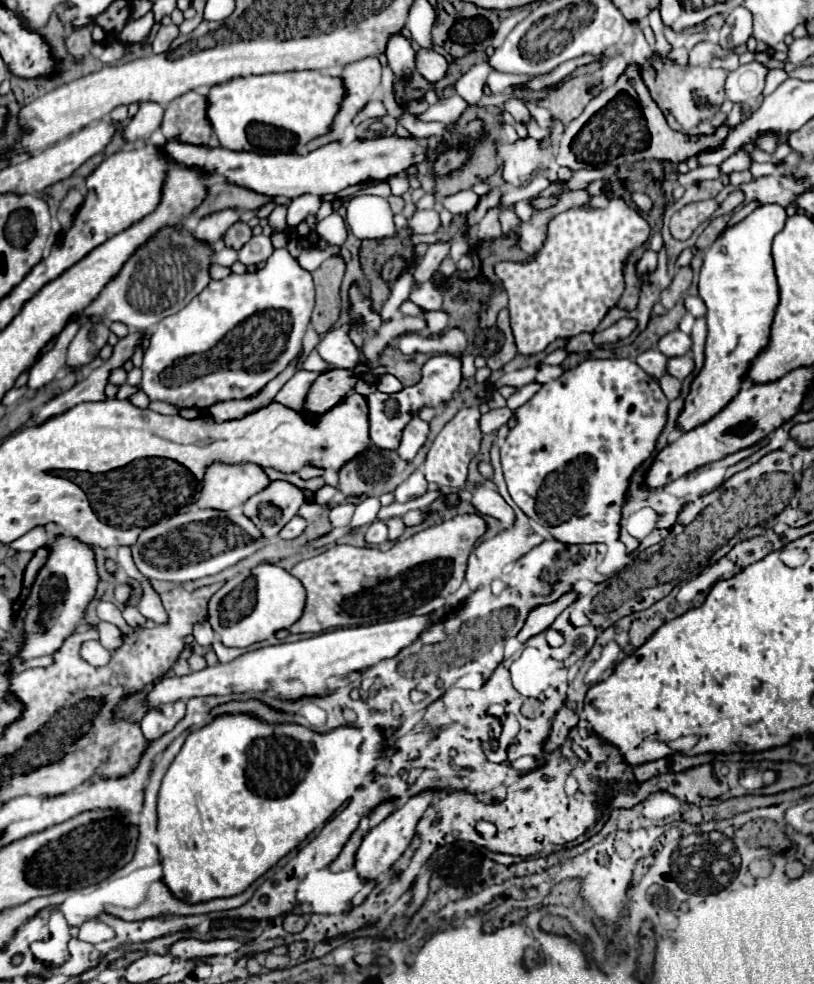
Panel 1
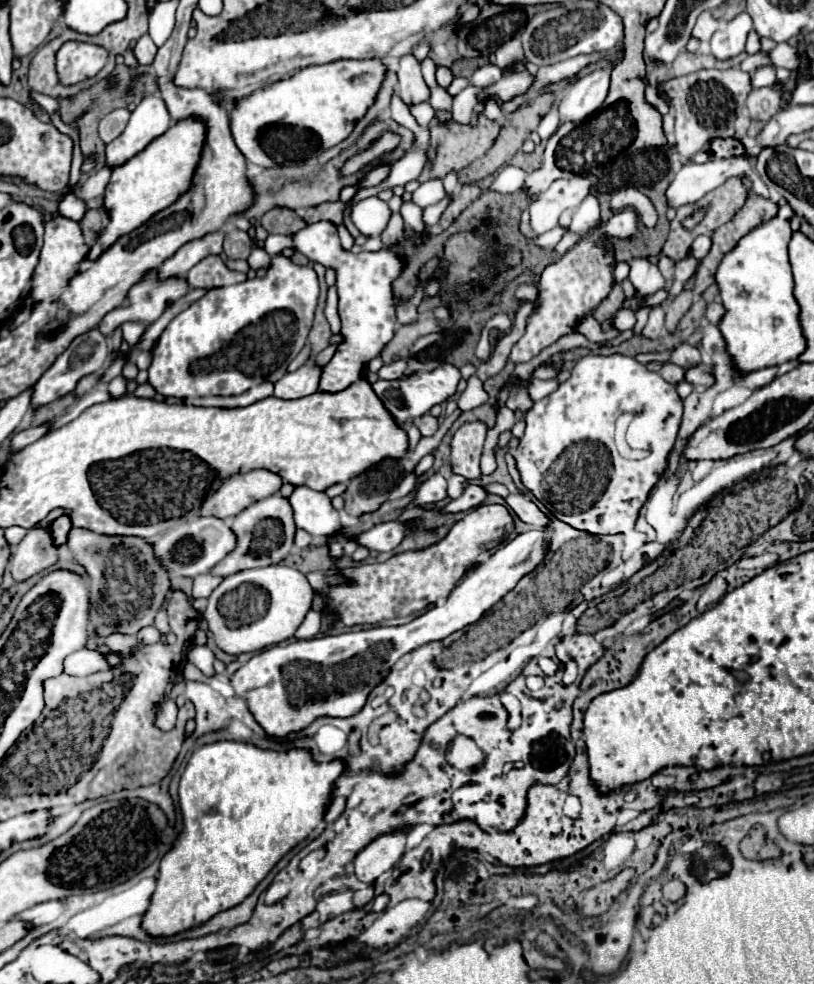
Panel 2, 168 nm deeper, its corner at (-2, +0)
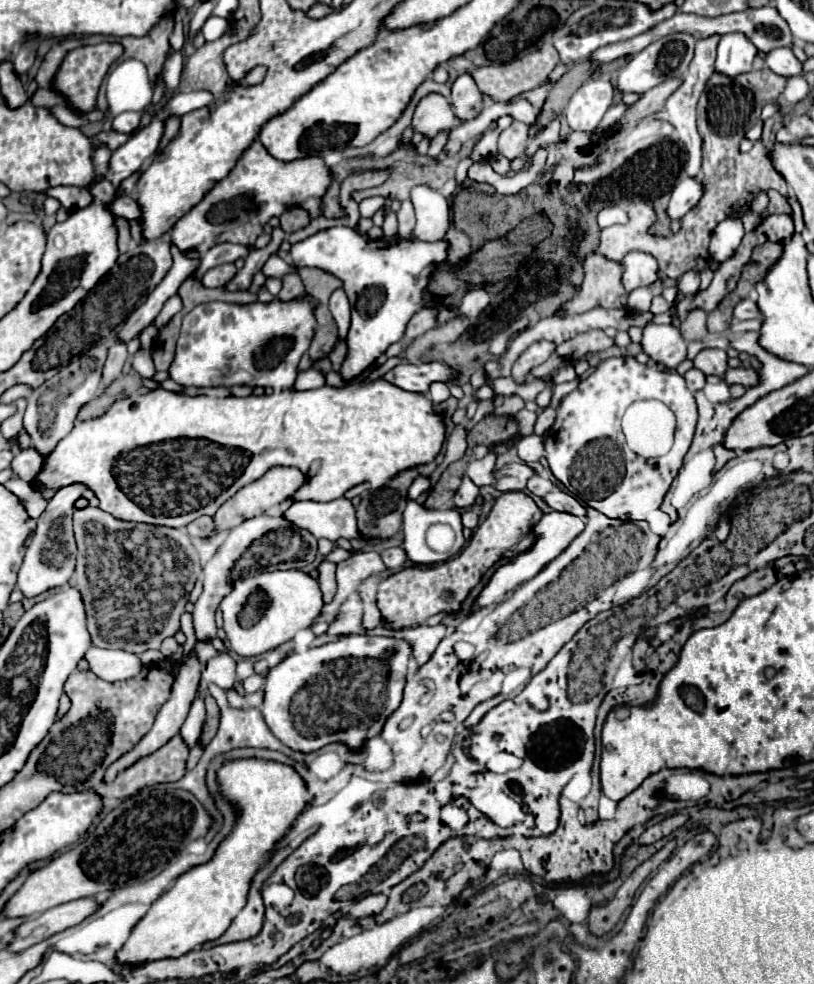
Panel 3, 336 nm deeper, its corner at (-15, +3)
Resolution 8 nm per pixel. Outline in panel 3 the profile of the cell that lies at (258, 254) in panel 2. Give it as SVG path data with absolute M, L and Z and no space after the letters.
M273 254L267 262L265 262L265 266L263 266L263 274L267 276L267 278L281 278L281 276L285 276L285 274L289 274L293 268L287 264L287 262L283 262L277 254Z

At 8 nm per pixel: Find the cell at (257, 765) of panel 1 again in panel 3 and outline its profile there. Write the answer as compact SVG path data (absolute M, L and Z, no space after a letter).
M257 758L227 762L219 768L217 778L221 794L239 806L235 830L221 842L211 862L195 866L179 876L173 888L157 898L137 922L127 942L117 952L117 956L131 968L163 958L179 958L209 940L217 940L245 906L253 874L265 864L275 850L275 844L295 824L311 798L301 776L291 766L279 762Z

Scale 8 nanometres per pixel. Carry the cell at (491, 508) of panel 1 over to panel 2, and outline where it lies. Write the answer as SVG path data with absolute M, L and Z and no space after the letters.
M510 493L506 499L506 507L520 519L520 521L524 521L524 523L528 523L528 525L532 525L532 527L536 527L536 529L546 529L546 525L548 525L548 517L528 499L528 497L524 497L524 495L520 495L520 493Z

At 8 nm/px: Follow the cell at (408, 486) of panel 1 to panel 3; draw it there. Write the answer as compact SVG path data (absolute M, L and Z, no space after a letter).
M463 476L461 488L457 490L453 502L455 502L457 508L471 508L475 504L477 496L479 496L479 486L475 486L469 476Z

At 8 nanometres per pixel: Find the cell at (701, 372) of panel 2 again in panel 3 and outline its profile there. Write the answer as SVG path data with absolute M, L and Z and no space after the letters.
M729 368L725 374L727 384L743 384L745 388L759 384L759 374L753 368Z

